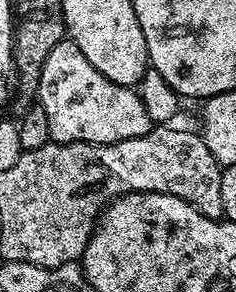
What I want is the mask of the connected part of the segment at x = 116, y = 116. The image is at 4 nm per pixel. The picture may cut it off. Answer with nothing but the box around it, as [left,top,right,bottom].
[38,38,154,143]

